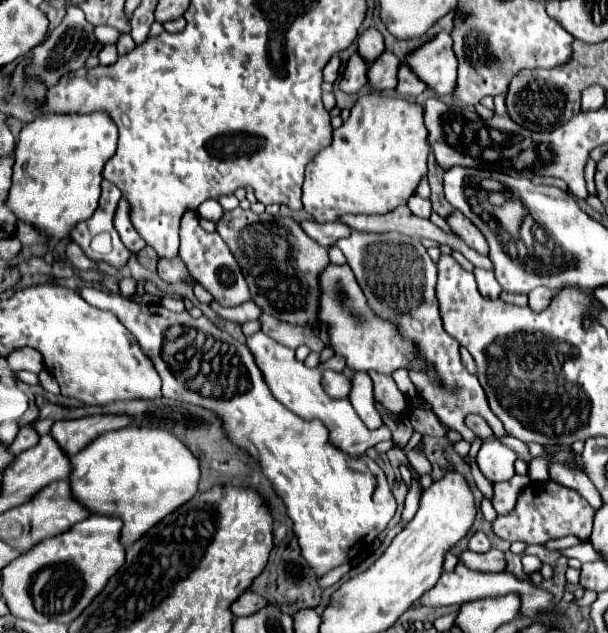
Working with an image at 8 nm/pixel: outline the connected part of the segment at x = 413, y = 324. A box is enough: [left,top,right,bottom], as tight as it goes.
[336,231,508,444]

